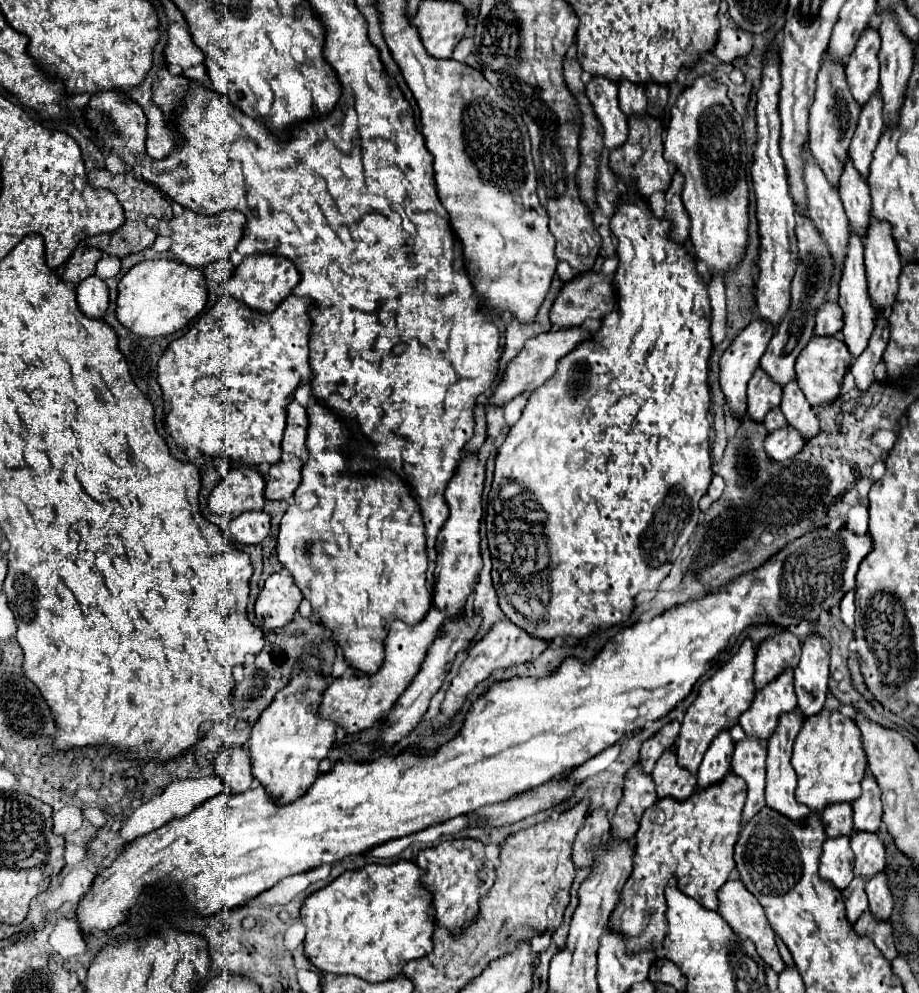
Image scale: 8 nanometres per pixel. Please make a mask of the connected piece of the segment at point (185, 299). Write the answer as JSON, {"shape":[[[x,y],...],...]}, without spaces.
{"shape":[[[168,259],[144,261],[134,265],[118,283],[116,319],[138,337],[166,337],[184,329],[204,309],[206,295],[208,289],[200,269]]]}

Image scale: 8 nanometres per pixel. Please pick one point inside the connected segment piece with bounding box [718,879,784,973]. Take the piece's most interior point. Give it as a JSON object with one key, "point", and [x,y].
{"point":[737,905]}

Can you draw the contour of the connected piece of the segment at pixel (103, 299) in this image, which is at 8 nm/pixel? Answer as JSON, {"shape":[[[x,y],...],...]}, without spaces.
{"shape":[[[88,277],[76,287],[78,309],[90,319],[102,319],[108,309],[108,287],[102,279]]]}

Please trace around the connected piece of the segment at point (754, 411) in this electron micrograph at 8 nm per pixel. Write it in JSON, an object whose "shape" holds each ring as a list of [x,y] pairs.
{"shape":[[[758,367],[748,385],[748,417],[762,423],[766,413],[780,405],[780,397],[782,389],[778,389],[778,385],[774,385],[774,381],[770,381],[770,377],[766,377],[766,373]]]}

